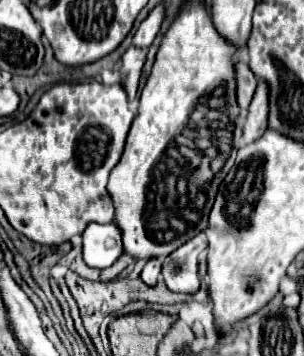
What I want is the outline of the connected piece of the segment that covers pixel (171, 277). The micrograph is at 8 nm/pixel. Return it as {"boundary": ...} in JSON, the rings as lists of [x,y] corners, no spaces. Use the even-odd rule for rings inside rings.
{"boundary":[[[200,236],[182,244],[174,254],[170,254],[162,264],[162,278],[172,292],[194,294],[200,288],[198,278],[198,254],[206,248],[206,240]]]}

